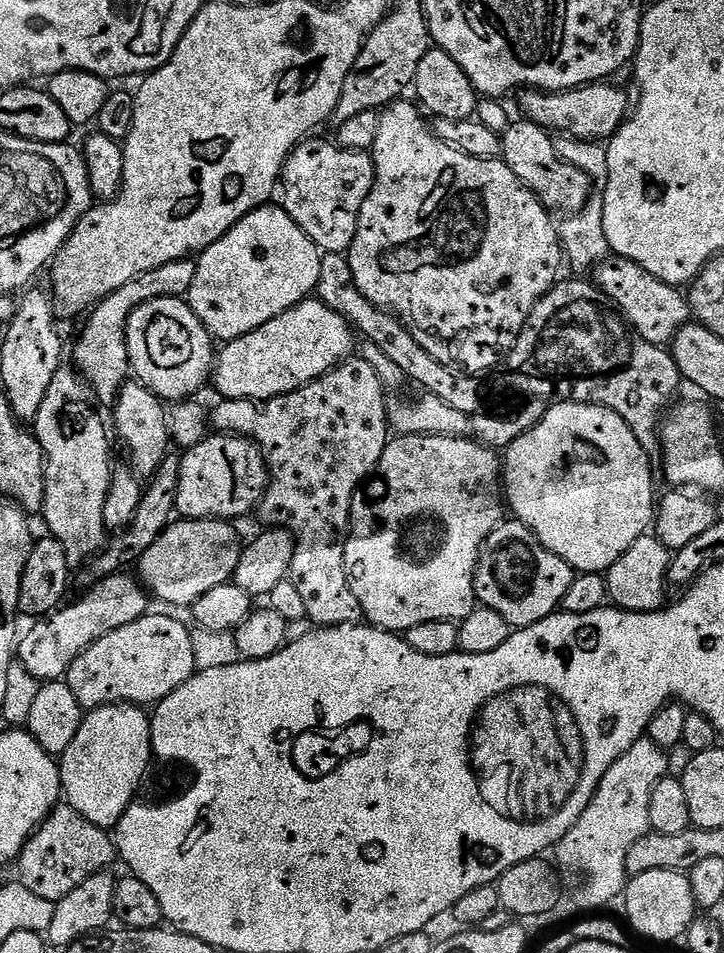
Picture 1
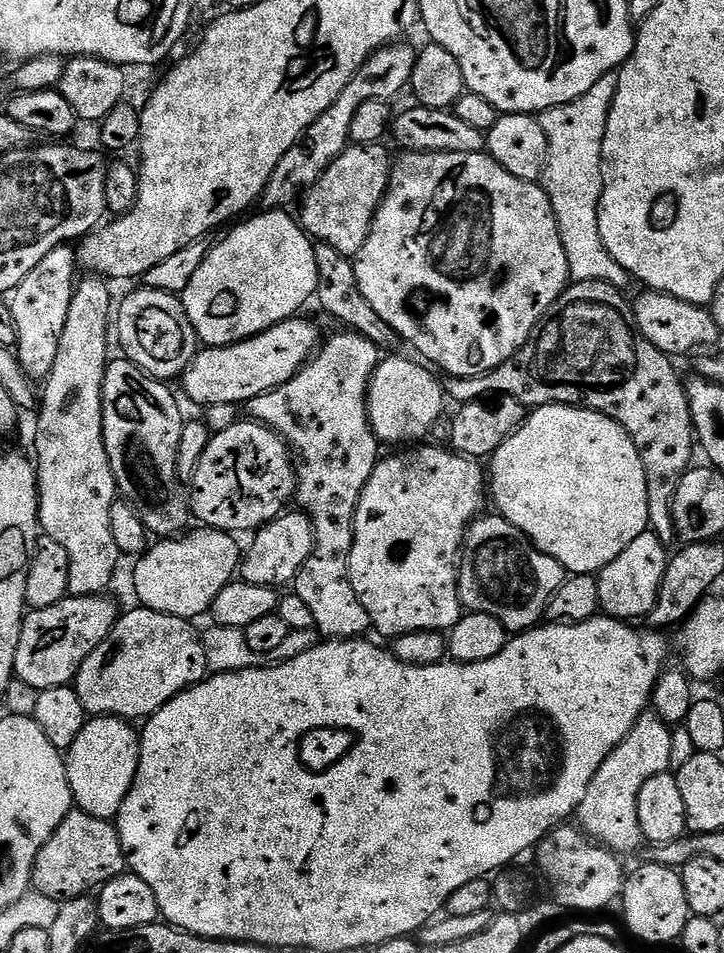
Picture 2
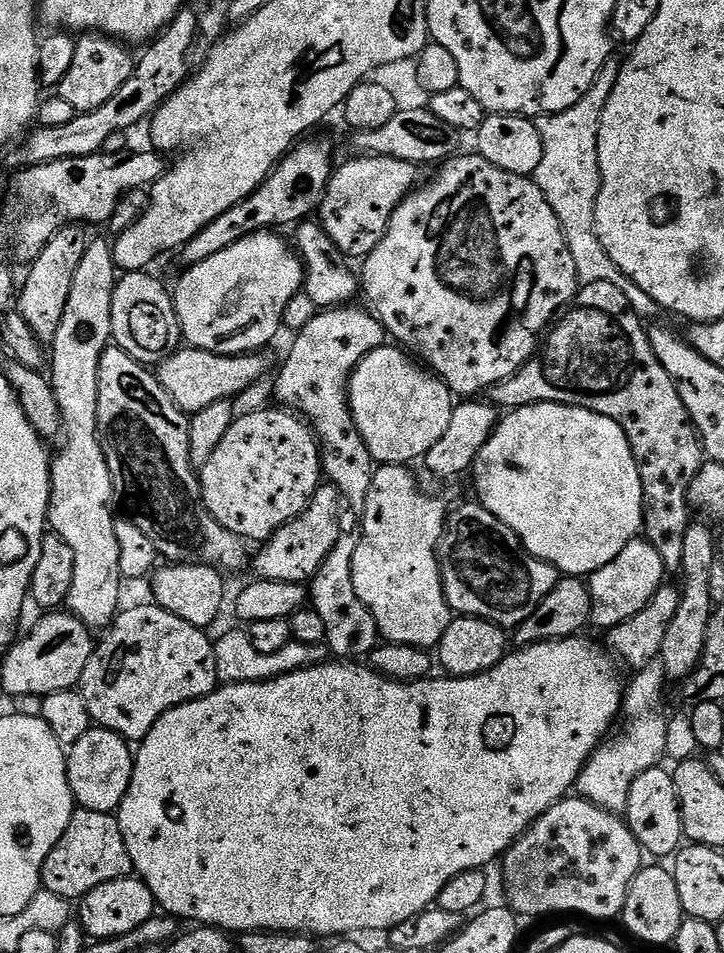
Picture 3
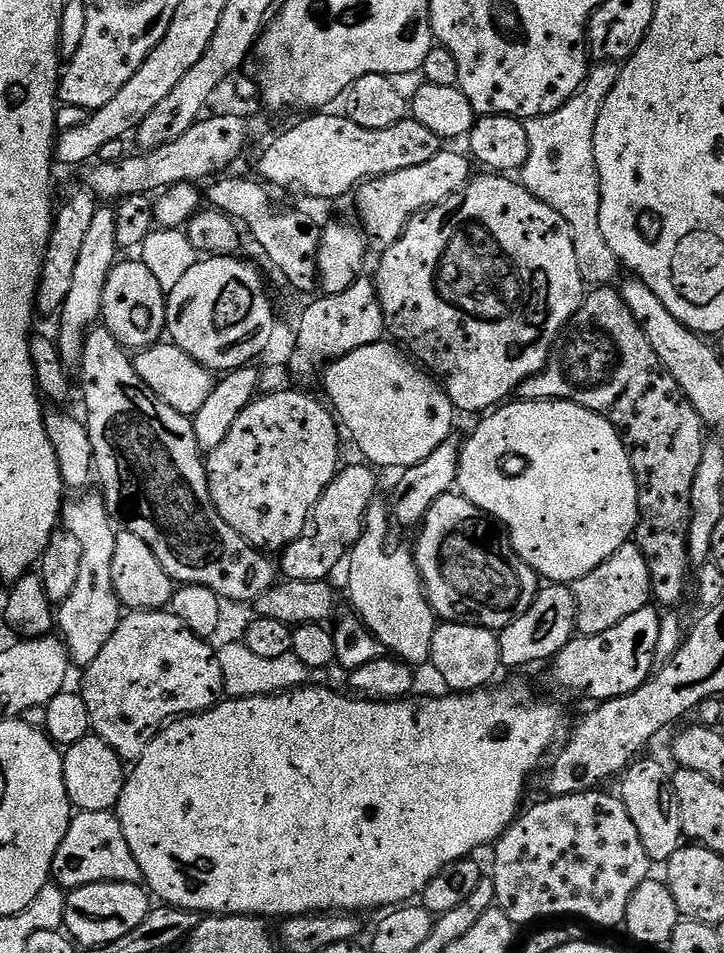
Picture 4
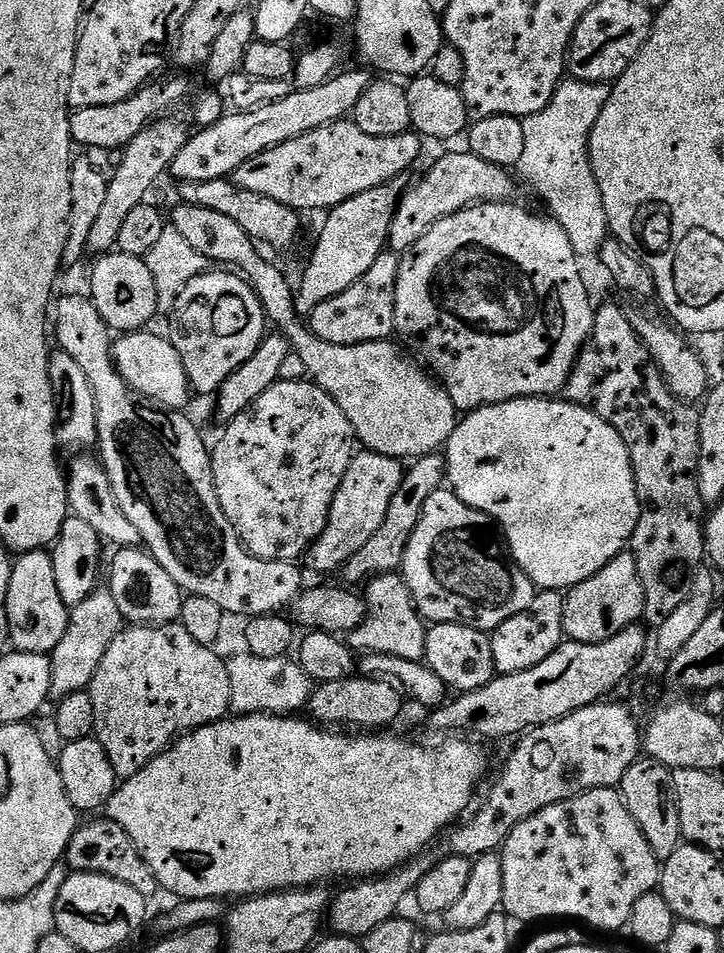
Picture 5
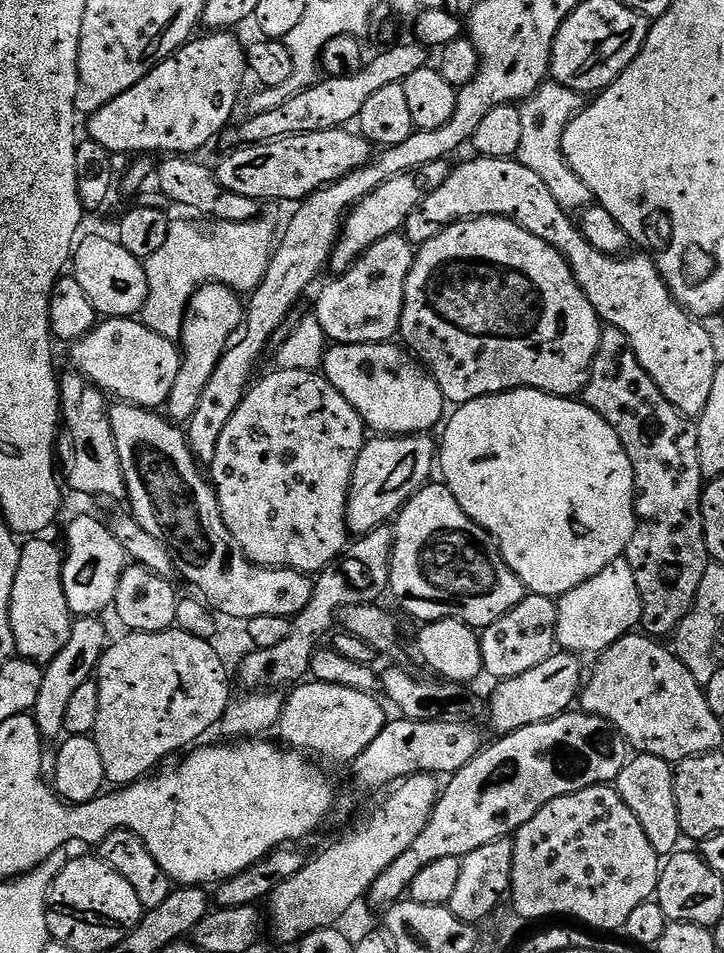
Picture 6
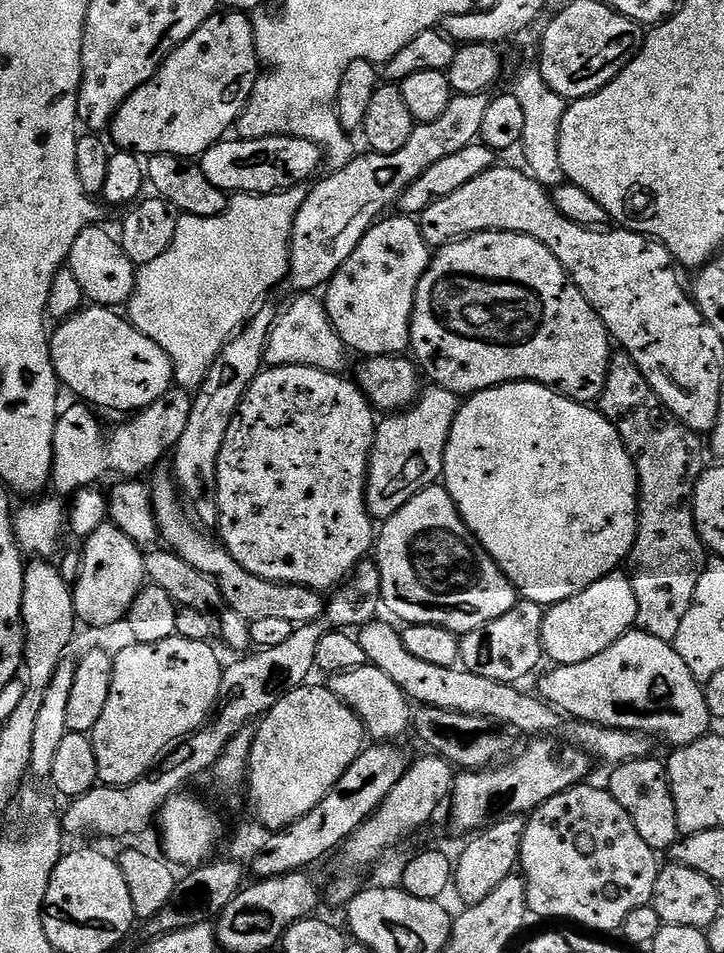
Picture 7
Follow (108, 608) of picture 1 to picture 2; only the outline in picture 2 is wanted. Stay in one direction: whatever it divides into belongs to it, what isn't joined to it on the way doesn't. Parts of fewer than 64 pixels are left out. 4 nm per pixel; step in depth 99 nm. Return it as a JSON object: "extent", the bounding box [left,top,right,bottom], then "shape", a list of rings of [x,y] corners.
{"extent":[15,595,118,690],"shape":[[[111,595],[65,596],[61,604],[33,608],[25,615],[22,634],[18,638],[15,679],[31,690],[71,685],[78,670],[90,654],[110,634],[118,619]]]}

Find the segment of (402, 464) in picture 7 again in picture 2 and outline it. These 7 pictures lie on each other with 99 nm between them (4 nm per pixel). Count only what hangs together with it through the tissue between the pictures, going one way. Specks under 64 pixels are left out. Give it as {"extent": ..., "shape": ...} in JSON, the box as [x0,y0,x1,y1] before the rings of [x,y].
{"extent":[238,510,316,589],"shape":[[[300,510],[291,511],[277,516],[251,537],[252,545],[249,548],[247,545],[238,569],[239,579],[243,583],[279,589],[280,584],[291,585],[295,581],[306,558],[310,558],[312,548],[316,544],[316,535],[309,516]]]}

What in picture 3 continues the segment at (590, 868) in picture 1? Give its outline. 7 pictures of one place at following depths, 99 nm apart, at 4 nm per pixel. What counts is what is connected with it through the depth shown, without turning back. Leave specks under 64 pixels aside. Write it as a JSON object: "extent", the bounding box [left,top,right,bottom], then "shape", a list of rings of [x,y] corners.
{"extent":[574,658,670,814],"shape":[[[658,658],[650,662],[650,666],[639,669],[633,676],[636,677],[627,681],[624,694],[622,712],[625,717],[628,715],[624,733],[617,740],[609,739],[593,752],[591,758],[584,763],[574,789],[577,797],[586,799],[599,808],[605,808],[607,812],[617,814],[623,814],[626,810],[634,778],[657,767],[666,756],[667,724],[670,717],[668,712],[664,713],[663,704],[664,684],[669,683],[666,670]]]}

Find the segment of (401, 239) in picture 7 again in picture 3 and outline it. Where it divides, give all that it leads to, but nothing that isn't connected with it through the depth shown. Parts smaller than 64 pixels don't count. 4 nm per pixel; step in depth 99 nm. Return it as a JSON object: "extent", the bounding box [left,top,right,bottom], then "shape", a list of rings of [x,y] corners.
{"extent":[274,306,386,518],"shape":[[[345,306],[343,308],[329,308],[315,313],[313,320],[304,324],[304,329],[296,336],[292,349],[288,352],[288,361],[280,368],[280,373],[274,376],[275,403],[299,414],[310,425],[318,437],[322,449],[322,472],[331,483],[340,491],[343,503],[356,518],[363,517],[364,503],[370,490],[374,461],[363,441],[355,424],[354,414],[351,412],[351,402],[348,397],[348,388],[352,372],[368,354],[386,344],[384,325],[376,319],[371,311]]]}

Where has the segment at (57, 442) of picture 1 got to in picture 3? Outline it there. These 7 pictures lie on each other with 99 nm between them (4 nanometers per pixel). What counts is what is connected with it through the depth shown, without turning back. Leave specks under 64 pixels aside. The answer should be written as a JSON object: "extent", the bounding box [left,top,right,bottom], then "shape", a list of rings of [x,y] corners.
{"extent":[48,239,122,630],"shape":[[[93,239],[86,254],[82,254],[82,262],[78,262],[78,270],[74,270],[66,311],[58,334],[50,341],[50,379],[54,398],[58,398],[58,410],[62,410],[62,426],[60,449],[50,460],[52,493],[48,522],[51,531],[74,550],[74,582],[70,582],[67,611],[93,630],[111,628],[122,608],[118,534],[114,534],[117,517],[112,516],[112,479],[98,434],[98,366],[102,354],[113,343],[112,307],[117,279],[113,245]]]}

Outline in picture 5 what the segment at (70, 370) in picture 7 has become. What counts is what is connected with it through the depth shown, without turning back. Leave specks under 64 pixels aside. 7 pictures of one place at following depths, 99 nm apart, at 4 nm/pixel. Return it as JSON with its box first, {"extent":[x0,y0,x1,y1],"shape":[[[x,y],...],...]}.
{"extent":[112,330,190,410],"shape":[[[141,330],[121,335],[112,345],[112,361],[122,378],[134,390],[150,397],[168,410],[187,409],[190,389],[186,370],[178,350],[174,350],[171,339],[155,336],[152,330]]]}

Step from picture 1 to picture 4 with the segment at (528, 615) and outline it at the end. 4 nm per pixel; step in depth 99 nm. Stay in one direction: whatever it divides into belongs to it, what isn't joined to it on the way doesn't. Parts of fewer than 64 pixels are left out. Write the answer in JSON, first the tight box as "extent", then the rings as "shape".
{"extent":[414,494,542,630],"shape":[[[449,494],[438,498],[438,502],[434,502],[434,506],[430,506],[430,510],[424,515],[424,522],[418,528],[419,532],[420,537],[416,540],[416,548],[414,547],[416,564],[420,567],[420,579],[424,581],[424,592],[428,596],[430,606],[435,610],[437,617],[441,621],[481,624],[483,628],[499,630],[505,628],[510,622],[514,622],[514,618],[518,618],[526,610],[530,610],[536,593],[542,587],[541,581],[538,579],[534,569],[516,553],[512,545],[512,537],[508,535],[500,521],[485,514],[478,506],[474,506],[474,502],[470,502],[465,496],[459,494]]]}

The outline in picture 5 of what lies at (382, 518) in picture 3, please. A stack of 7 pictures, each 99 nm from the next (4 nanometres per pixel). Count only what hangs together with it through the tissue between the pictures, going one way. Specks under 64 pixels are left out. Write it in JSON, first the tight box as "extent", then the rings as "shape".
{"extent":[347,572,428,662],"shape":[[[385,572],[382,580],[383,583],[392,584],[392,592],[376,592],[372,597],[367,597],[364,623],[357,631],[347,633],[349,645],[360,654],[379,654],[413,662],[423,661],[428,628],[424,617],[416,609],[416,603],[412,601],[403,575]]]}

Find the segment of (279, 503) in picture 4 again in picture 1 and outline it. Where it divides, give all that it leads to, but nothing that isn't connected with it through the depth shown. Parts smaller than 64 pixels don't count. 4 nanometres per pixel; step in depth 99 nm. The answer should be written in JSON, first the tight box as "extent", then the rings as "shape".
{"extent":[176,434,270,522],"shape":[[[212,434],[202,441],[199,441],[193,448],[187,449],[181,455],[181,472],[178,474],[178,490],[176,491],[176,512],[186,520],[227,520],[229,522],[239,521],[239,516],[244,516],[247,512],[255,513],[260,507],[261,500],[268,490],[270,481],[268,478],[268,467],[264,461],[264,456],[260,452],[257,444],[245,437],[234,436],[231,434]]]}

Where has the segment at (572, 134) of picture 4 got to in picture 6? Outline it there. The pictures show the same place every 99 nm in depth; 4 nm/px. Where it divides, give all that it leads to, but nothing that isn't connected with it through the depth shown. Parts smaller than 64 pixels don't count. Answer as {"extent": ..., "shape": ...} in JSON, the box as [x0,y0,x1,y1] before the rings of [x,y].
{"extent":[516,82,593,214],"shape":[[[545,82],[529,100],[519,105],[522,114],[522,146],[518,146],[516,156],[526,170],[534,170],[546,186],[550,186],[550,194],[558,198],[558,206],[562,206],[569,214],[579,213],[593,203],[592,191],[574,174],[562,150],[562,138],[566,134],[566,126],[580,113],[582,107],[581,93],[570,90],[555,82]]]}

